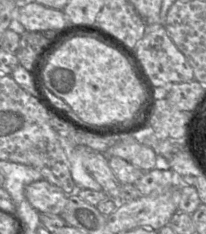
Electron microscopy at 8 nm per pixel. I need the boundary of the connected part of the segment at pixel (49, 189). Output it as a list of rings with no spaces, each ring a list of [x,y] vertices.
[[[41,179],[25,188],[25,197],[39,213],[60,215],[67,203],[68,195],[59,187]]]

